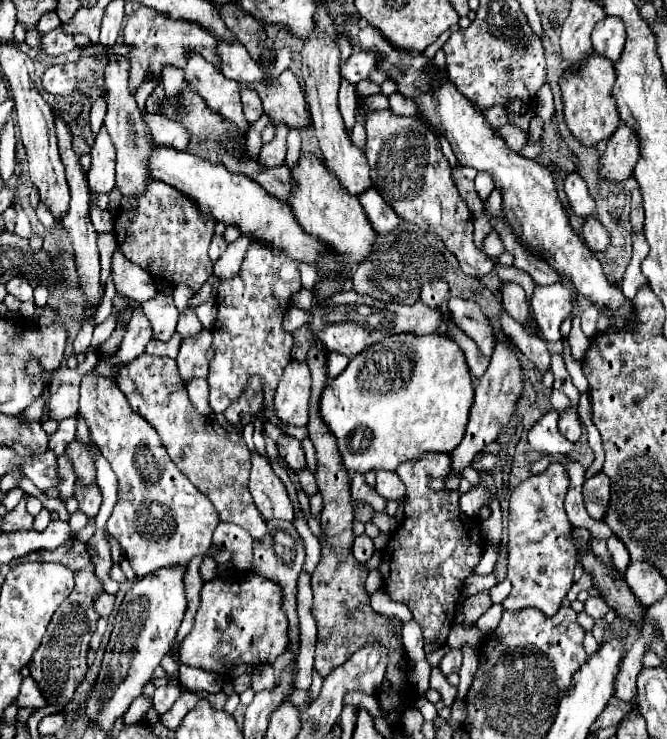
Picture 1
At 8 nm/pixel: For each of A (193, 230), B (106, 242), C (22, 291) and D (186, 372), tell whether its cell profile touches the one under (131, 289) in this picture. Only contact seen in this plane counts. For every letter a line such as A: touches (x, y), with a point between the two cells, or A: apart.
A: touches (136, 264)
B: touches (111, 260)
C: apart
D: apart

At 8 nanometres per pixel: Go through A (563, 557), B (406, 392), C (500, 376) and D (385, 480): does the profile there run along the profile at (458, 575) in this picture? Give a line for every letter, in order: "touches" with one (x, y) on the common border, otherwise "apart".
A: apart
B: touches (421, 455)
C: touches (450, 465)
D: touches (402, 482)

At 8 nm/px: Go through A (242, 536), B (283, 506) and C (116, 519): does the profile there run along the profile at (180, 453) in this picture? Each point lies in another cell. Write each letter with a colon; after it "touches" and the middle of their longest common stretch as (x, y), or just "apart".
A: touches (241, 527)
B: touches (250, 491)
C: touches (167, 452)

